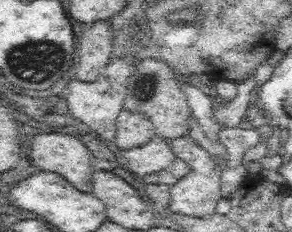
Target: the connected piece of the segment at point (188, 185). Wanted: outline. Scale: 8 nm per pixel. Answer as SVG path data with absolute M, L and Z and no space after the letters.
M188 133L169 142L176 157L184 159L191 168L183 179L170 187L169 211L191 216L211 216L216 212L217 203L221 198L220 177L222 173L219 172L219 166L215 166L212 155L198 146Z

